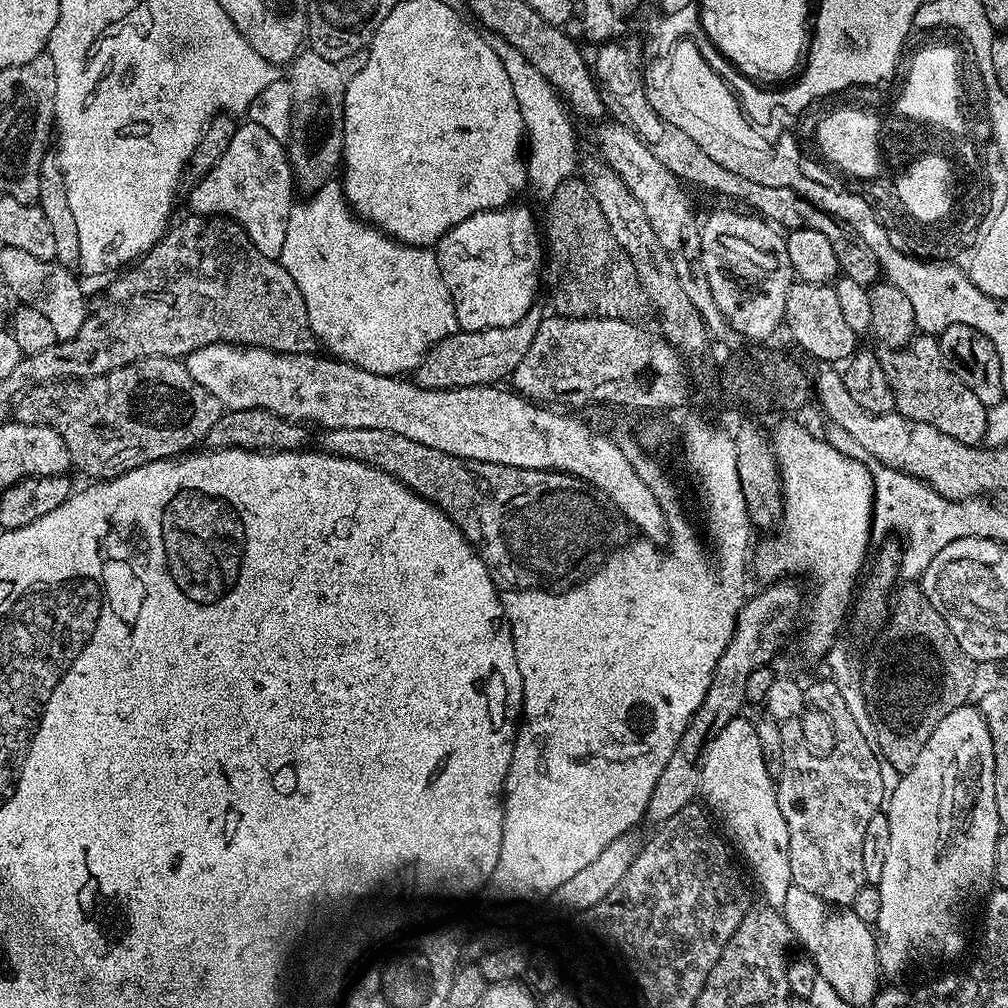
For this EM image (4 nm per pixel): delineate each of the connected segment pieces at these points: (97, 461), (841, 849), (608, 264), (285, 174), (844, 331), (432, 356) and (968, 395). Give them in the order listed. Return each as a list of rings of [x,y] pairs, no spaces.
[[[148,356],[144,360],[135,360],[121,368],[110,370],[105,376],[91,376],[89,380],[54,380],[51,384],[38,384],[23,393],[14,404],[14,416],[19,423],[41,424],[58,430],[58,434],[62,434],[62,438],[66,442],[66,450],[70,450],[73,465],[77,469],[80,467],[86,475],[92,476],[88,478],[96,482],[112,480],[123,472],[129,472],[132,468],[149,464],[155,460],[176,458],[187,453],[196,446],[194,444],[198,443],[199,440],[201,443],[207,439],[210,434],[210,426],[214,426],[214,422],[218,422],[221,411],[222,406],[218,402],[218,398],[214,398],[214,394],[210,394],[210,390],[206,390],[206,386],[194,382],[194,378],[190,378],[190,370],[186,370],[186,366],[179,359],[171,356]]]
[[[824,678],[817,684],[808,684],[804,690],[804,711],[783,721],[782,724],[782,774],[776,780],[776,797],[778,810],[782,810],[782,818],[786,818],[786,830],[790,834],[790,874],[792,883],[802,886],[802,890],[810,890],[810,894],[818,894],[831,904],[850,906],[854,898],[858,898],[858,890],[866,886],[864,871],[862,870],[862,838],[866,835],[866,825],[875,812],[881,811],[886,804],[886,788],[884,792],[884,772],[881,757],[878,755],[873,741],[862,730],[858,730],[850,710],[846,710],[846,701],[842,698],[842,690],[838,690],[836,683],[830,678]]]
[[[560,180],[558,188],[547,197],[546,204],[548,217],[542,220],[542,228],[546,233],[546,268],[552,271],[552,277],[549,280],[547,277],[546,284],[552,287],[552,304],[556,307],[553,309],[561,316],[632,320],[636,312],[636,295],[639,297],[642,292],[636,271],[628,257],[618,250],[616,241],[608,232],[606,218],[602,210],[598,210],[598,202],[594,202],[583,180]]]
[[[244,122],[239,125],[234,134],[234,138],[230,138],[230,146],[226,146],[226,154],[222,154],[222,158],[218,158],[218,162],[209,170],[209,172],[202,177],[201,180],[195,181],[192,193],[188,196],[188,204],[193,213],[196,214],[216,214],[221,210],[228,210],[224,208],[236,208],[236,213],[234,213],[234,219],[237,224],[241,224],[246,230],[246,234],[254,242],[254,246],[258,246],[258,250],[262,250],[262,254],[271,256],[273,258],[279,257],[280,251],[282,250],[282,242],[286,242],[286,222],[290,218],[290,210],[292,209],[294,203],[294,197],[292,197],[292,192],[294,193],[294,177],[292,175],[292,165],[288,163],[288,153],[286,151],[285,145],[281,141],[274,138],[274,134],[270,134],[266,130],[262,130],[262,126],[253,124],[251,122]]]
[[[805,280],[793,283],[790,294],[786,294],[786,310],[783,327],[788,328],[796,344],[808,356],[824,360],[825,365],[836,366],[852,359],[857,351],[856,332],[844,313],[844,304],[832,284],[811,284]]]
[[[533,306],[525,316],[510,326],[501,328],[479,328],[476,332],[457,330],[445,340],[433,344],[424,356],[424,361],[415,369],[414,380],[422,388],[482,388],[496,386],[507,381],[512,372],[526,358],[526,350],[530,350],[530,342],[534,342],[534,334],[538,334],[538,326],[544,321],[545,313]]]
[[[917,334],[902,348],[881,351],[879,358],[882,370],[886,370],[886,382],[894,390],[895,411],[914,422],[926,422],[934,430],[942,430],[942,434],[950,434],[950,438],[969,446],[984,440],[989,408],[978,402],[974,390],[953,374],[940,353],[940,342],[935,335]]]

